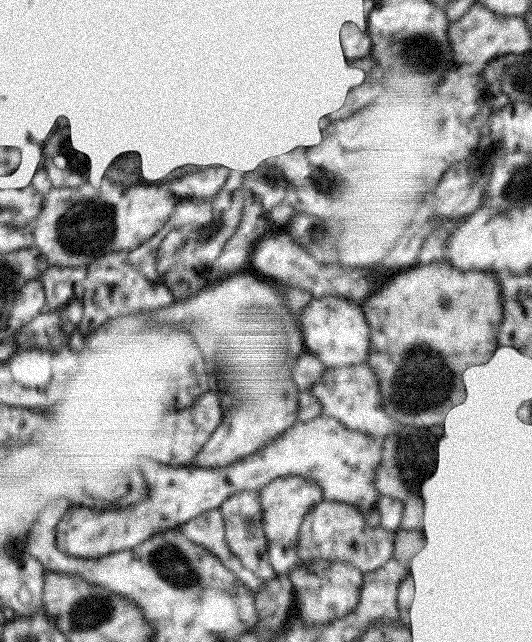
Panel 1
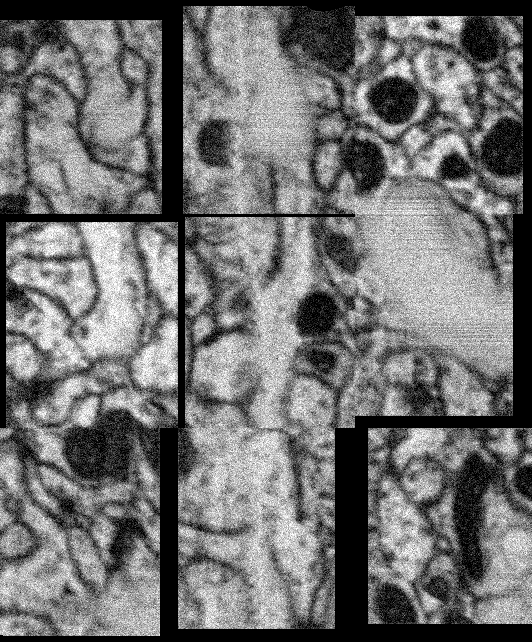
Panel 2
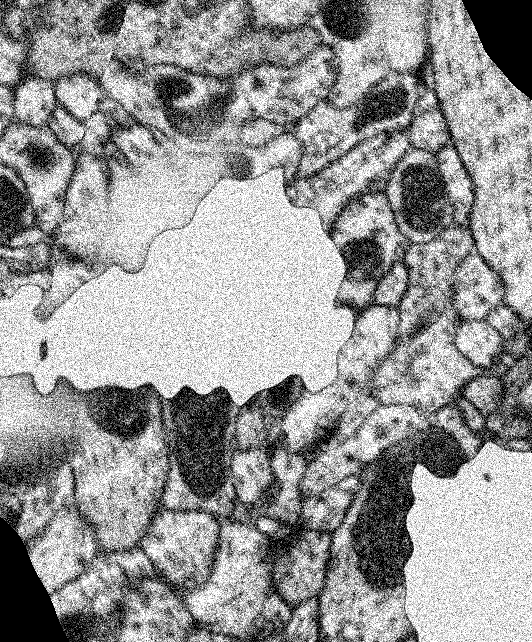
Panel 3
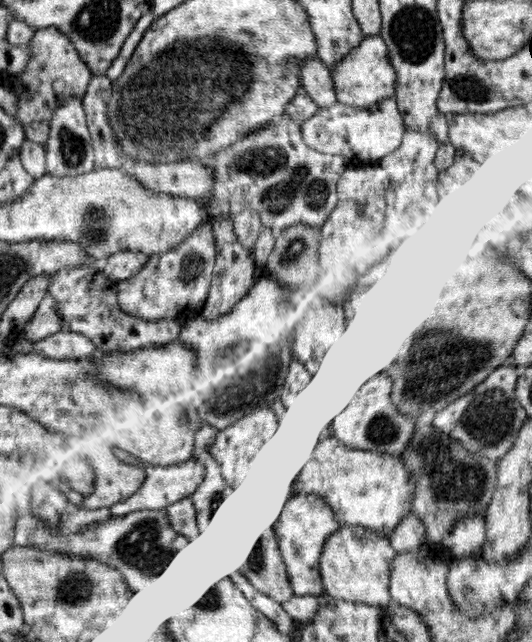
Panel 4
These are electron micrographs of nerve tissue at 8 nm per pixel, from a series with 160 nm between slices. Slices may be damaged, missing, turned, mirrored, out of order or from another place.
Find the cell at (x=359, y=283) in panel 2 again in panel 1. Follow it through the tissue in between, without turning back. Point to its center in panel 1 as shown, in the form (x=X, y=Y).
(x=204, y=185)

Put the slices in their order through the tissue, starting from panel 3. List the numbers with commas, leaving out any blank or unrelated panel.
3, 4, 1, 2

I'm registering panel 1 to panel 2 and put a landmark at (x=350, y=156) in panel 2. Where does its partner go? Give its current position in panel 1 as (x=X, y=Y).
(x=87, y=251)

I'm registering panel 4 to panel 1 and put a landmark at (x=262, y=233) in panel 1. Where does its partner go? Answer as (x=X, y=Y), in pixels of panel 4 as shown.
(x=248, y=259)

